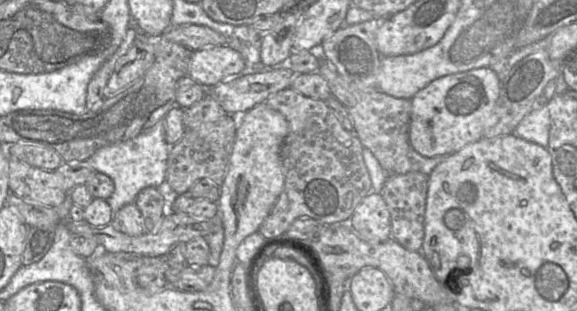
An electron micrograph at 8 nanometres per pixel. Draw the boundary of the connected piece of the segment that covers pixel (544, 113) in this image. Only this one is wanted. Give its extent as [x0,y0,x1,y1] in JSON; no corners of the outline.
[513,104,550,148]

